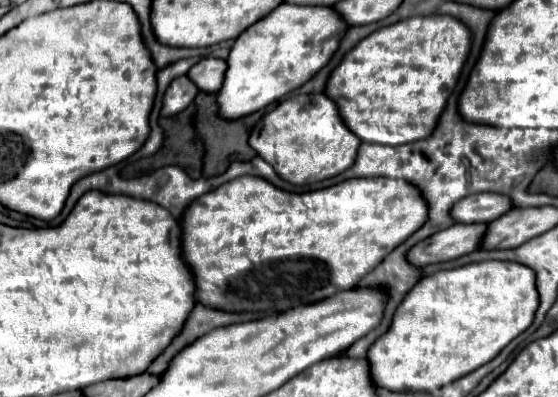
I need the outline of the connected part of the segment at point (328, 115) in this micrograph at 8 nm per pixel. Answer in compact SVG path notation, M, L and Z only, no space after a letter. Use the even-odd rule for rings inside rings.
M300 94L284 100L268 112L254 126L248 144L276 170L282 180L294 186L306 186L350 168L356 160L360 140L344 126L336 104L330 98L324 94Z

